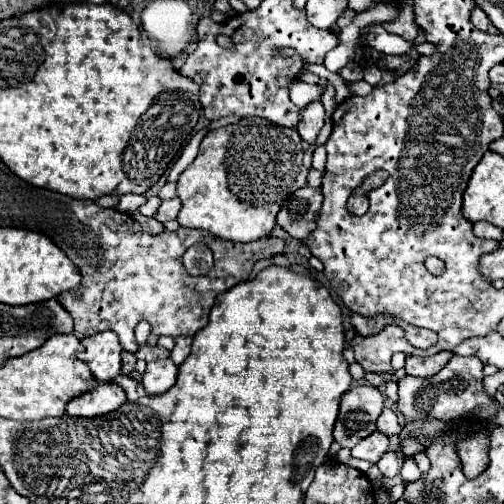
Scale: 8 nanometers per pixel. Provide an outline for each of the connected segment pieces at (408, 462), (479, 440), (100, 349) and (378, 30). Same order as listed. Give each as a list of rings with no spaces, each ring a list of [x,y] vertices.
[[[413,457],[403,459],[403,467],[401,467],[401,477],[403,477],[403,481],[409,483],[409,481],[417,479],[417,475],[421,475],[421,471],[419,471],[415,459],[413,459]]]
[[[483,433],[469,435],[457,443],[458,456],[461,457],[463,471],[469,479],[479,475],[487,467],[489,463],[487,451],[489,451],[489,437]]]
[[[101,331],[97,335],[81,339],[85,347],[81,359],[87,361],[91,373],[99,381],[111,381],[121,373],[121,345],[113,331]]]
[[[371,27],[369,35],[361,35],[361,45],[371,45],[379,53],[387,55],[401,55],[411,49],[411,43],[401,39],[399,35],[387,33],[383,27]]]

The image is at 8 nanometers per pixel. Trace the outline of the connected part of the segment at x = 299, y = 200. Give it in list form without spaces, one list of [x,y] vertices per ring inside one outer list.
[[[301,187],[281,207],[277,215],[277,225],[283,227],[291,237],[305,239],[315,227],[315,221],[321,213],[321,205],[323,195],[319,189]]]

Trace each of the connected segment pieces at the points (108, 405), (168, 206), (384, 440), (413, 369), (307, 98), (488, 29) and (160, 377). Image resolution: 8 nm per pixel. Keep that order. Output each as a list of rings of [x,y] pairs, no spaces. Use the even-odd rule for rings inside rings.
[[[101,383],[97,389],[75,397],[67,405],[69,417],[99,417],[117,411],[127,401],[125,391],[115,383]]]
[[[173,197],[173,199],[167,199],[167,201],[161,201],[161,205],[159,205],[157,213],[155,213],[155,219],[161,221],[161,223],[171,221],[171,219],[177,217],[179,209],[181,209],[181,201],[179,201],[179,197]]]
[[[375,431],[373,435],[361,439],[361,443],[357,443],[351,449],[351,455],[355,459],[363,459],[363,461],[371,461],[377,463],[381,459],[383,453],[389,451],[389,437],[381,435],[381,431]]]
[[[439,351],[437,355],[431,355],[431,357],[407,357],[407,363],[405,363],[405,371],[407,375],[413,375],[413,377],[433,377],[435,373],[439,373],[445,363],[453,357],[451,351]]]
[[[297,79],[289,89],[291,89],[291,101],[300,109],[304,109],[305,105],[309,105],[313,99],[321,99],[323,91],[327,89],[327,79],[319,79],[319,83],[315,85],[309,85]]]
[[[475,7],[475,9],[471,11],[471,23],[473,23],[477,29],[485,31],[485,33],[499,33],[497,27],[493,27],[493,23],[489,21],[489,17],[487,17],[487,15],[483,13],[483,9],[479,9],[479,7]]]
[[[171,359],[147,363],[147,371],[143,373],[143,387],[147,395],[163,395],[165,391],[169,391],[175,383],[175,375],[177,367]]]

